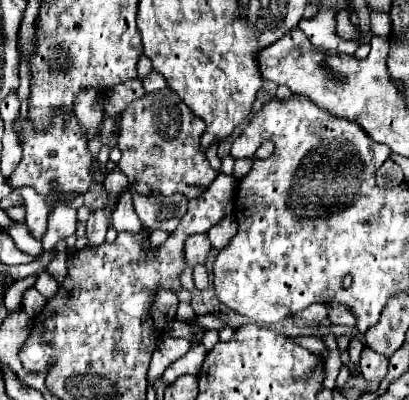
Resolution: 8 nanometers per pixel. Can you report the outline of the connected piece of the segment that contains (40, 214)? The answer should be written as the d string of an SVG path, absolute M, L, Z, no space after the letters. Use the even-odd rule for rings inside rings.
M20 188L20 196L26 200L26 224L34 238L42 238L46 232L46 218L48 218L48 208L46 208L46 198L38 196L38 192L30 188Z

